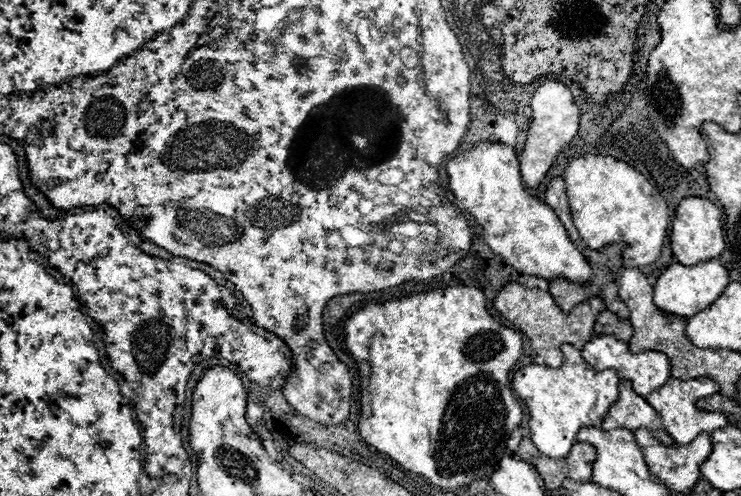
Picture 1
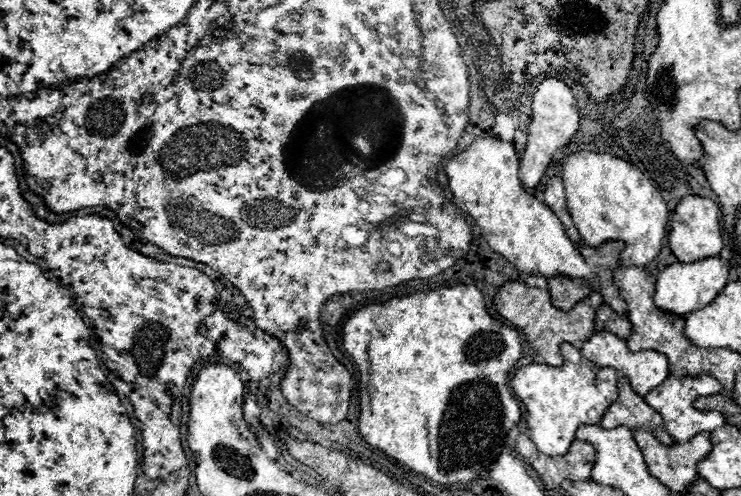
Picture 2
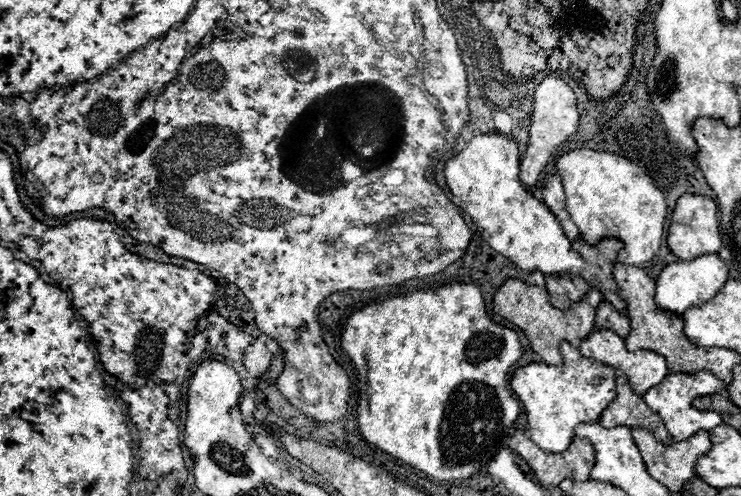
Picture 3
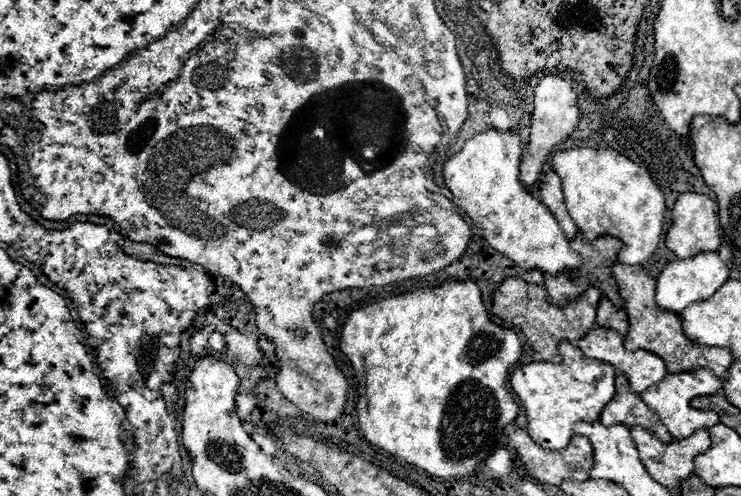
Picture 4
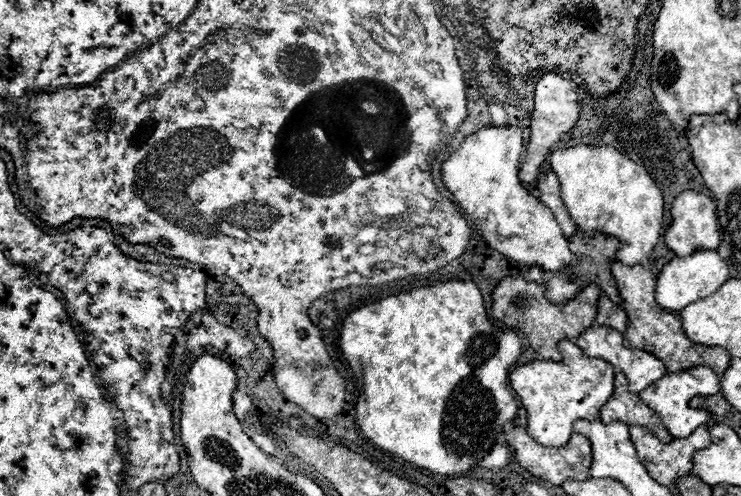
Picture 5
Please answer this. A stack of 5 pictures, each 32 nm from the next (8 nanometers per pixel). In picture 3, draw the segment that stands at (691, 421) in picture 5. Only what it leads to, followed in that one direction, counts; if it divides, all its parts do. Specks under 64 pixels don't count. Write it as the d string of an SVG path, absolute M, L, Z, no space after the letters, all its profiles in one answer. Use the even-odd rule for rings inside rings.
M700 370L696 374L684 374L684 376L672 376L668 374L660 384L656 384L656 388L650 388L642 400L656 412L662 416L662 422L666 426L666 430L674 436L674 440L688 440L690 436L694 436L698 430L712 430L718 424L722 424L720 414L716 412L700 412L696 408L692 408L692 400L696 396L708 396L708 394L716 394L724 388L722 380L712 376L712 372L708 370Z

